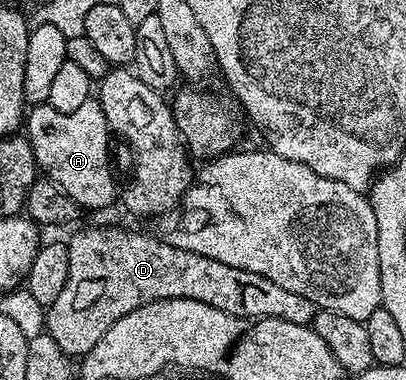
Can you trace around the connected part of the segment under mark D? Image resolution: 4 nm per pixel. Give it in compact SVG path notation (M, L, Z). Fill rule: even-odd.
M80 229L72 238L67 238L70 271L66 275L66 287L62 287L58 299L47 306L46 331L54 343L66 351L68 357L83 358L90 347L94 347L94 343L98 343L98 339L102 339L102 335L106 335L106 331L110 331L110 327L122 319L122 315L162 299L194 299L198 303L218 307L218 311L226 311L235 317L273 317L299 325L311 325L312 318L318 312L310 299L294 295L294 291L286 291L286 287L278 287L278 283L273 283L271 279L262 279L262 275L254 275L254 271L230 267L218 259L203 257L168 241L159 241L148 233L135 233L132 229Z

